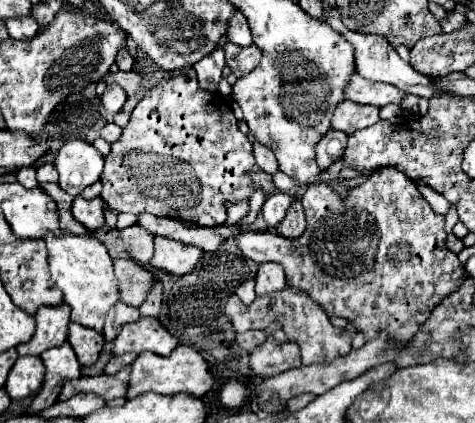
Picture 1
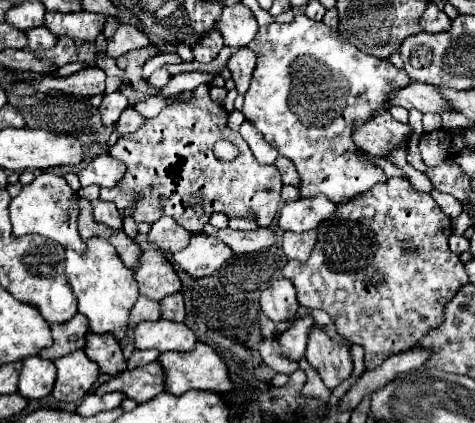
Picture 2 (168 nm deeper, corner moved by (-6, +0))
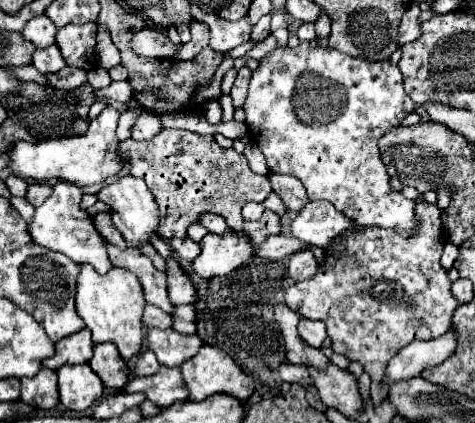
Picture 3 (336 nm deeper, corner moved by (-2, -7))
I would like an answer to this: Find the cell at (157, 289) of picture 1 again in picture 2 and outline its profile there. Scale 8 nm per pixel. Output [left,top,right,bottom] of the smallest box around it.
[160,294,184,322]

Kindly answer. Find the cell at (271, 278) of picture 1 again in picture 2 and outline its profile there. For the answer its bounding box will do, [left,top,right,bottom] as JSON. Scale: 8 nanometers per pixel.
[260,278,298,322]

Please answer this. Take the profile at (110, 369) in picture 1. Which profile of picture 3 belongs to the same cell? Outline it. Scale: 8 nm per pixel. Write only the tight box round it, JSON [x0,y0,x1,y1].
[136,351,158,375]

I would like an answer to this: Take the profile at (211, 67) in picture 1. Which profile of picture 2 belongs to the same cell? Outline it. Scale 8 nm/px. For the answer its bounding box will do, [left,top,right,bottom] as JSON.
[192,30,224,64]

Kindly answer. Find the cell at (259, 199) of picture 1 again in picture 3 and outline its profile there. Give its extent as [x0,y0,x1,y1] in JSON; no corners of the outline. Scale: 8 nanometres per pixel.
[198,213,228,233]

